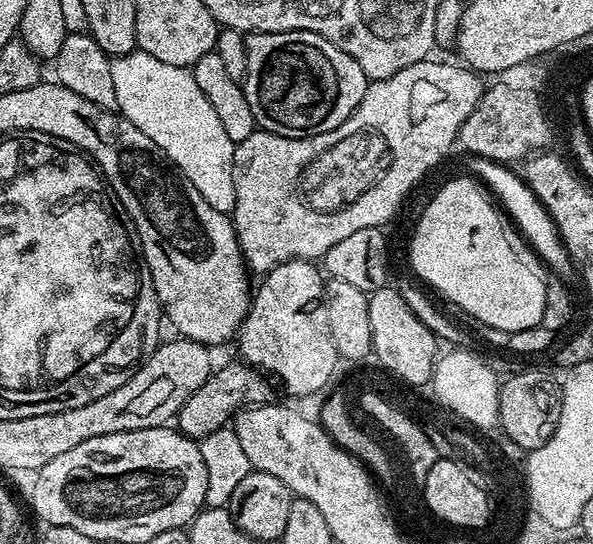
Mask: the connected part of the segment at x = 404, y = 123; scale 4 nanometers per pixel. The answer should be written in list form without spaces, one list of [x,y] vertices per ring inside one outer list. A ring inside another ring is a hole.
[[[426,61],[415,65],[407,65],[407,69],[399,69],[399,73],[395,73],[391,77],[372,80],[363,93],[363,101],[359,101],[359,105],[353,110],[351,117],[347,117],[347,121],[343,121],[343,125],[339,125],[327,133],[319,133],[302,139],[292,139],[291,137],[283,137],[270,131],[258,129],[251,133],[251,137],[247,137],[247,141],[234,146],[235,205],[231,212],[231,218],[233,228],[237,234],[237,244],[241,247],[245,266],[250,272],[264,273],[270,271],[277,264],[285,263],[292,258],[317,261],[325,256],[327,249],[331,249],[331,245],[335,245],[335,241],[343,241],[343,237],[351,237],[351,233],[355,233],[359,229],[364,227],[384,228],[386,226],[385,222],[393,215],[393,207],[399,206],[404,201],[405,194],[452,149],[453,143],[455,147],[461,133],[463,121],[467,121],[467,117],[471,117],[475,105],[483,94],[483,86],[481,87],[482,76],[464,65],[456,67],[453,63],[433,62]]]

